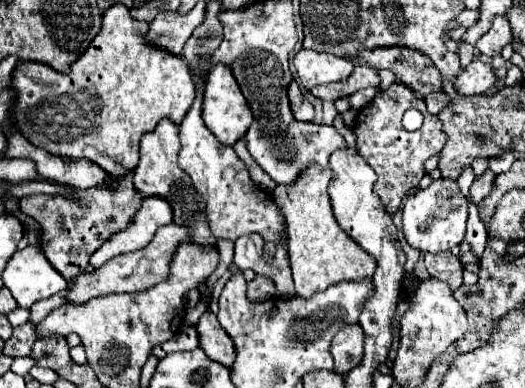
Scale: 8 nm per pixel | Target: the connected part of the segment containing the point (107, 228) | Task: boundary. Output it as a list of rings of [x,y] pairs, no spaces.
[[[125,174],[123,178],[109,178],[109,188],[89,188],[73,192],[79,194],[79,202],[67,200],[61,196],[33,194],[23,196],[19,200],[19,210],[31,218],[35,218],[41,226],[41,250],[45,252],[49,264],[69,282],[71,278],[85,272],[89,264],[89,256],[101,248],[117,230],[129,226],[133,214],[137,212],[137,204],[141,204],[141,196],[133,190],[133,174]]]

